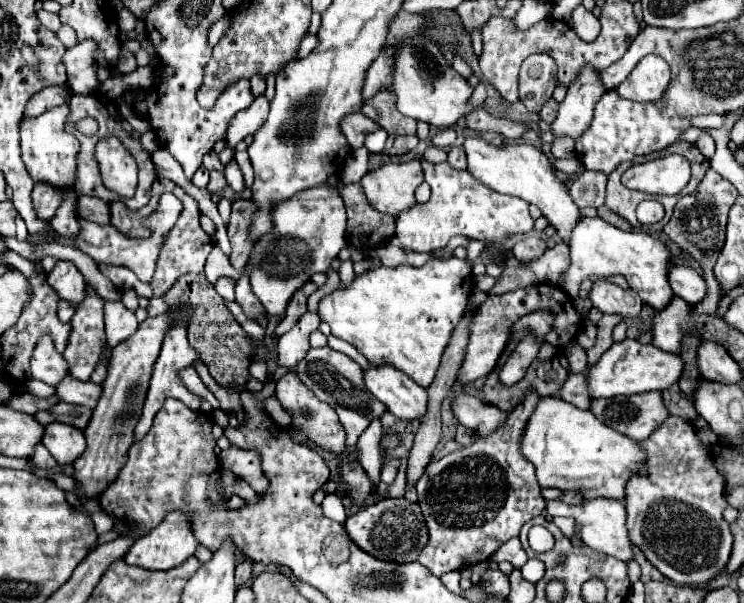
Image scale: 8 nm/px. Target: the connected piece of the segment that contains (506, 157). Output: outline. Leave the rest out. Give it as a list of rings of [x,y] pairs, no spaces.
[[[467,135],[463,149],[467,155],[467,171],[473,175],[473,179],[499,193],[521,197],[527,203],[537,205],[549,223],[557,229],[557,233],[567,241],[567,235],[571,233],[571,227],[577,223],[577,219],[581,219],[581,213],[569,197],[565,183],[555,179],[553,167],[543,151],[527,143],[505,143],[497,147],[481,135]]]

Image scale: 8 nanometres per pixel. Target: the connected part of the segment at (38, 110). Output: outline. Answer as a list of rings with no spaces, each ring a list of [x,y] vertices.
[[[45,87],[31,97],[31,101],[25,107],[25,115],[31,115],[31,117],[41,115],[43,111],[49,111],[51,107],[67,103],[69,97],[71,97],[71,89],[63,91],[63,87]]]

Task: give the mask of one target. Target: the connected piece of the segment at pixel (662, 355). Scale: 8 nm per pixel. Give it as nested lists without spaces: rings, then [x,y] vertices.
[[[623,339],[613,343],[597,363],[593,363],[585,377],[591,397],[615,397],[615,395],[633,395],[643,391],[661,391],[677,383],[683,371],[679,355],[657,349],[655,345],[643,345],[637,339]]]

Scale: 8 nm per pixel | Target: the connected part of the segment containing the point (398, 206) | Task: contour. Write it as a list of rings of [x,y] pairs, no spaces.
[[[421,161],[383,163],[381,167],[369,171],[359,183],[373,209],[397,217],[399,211],[415,203],[415,187],[423,183]]]

